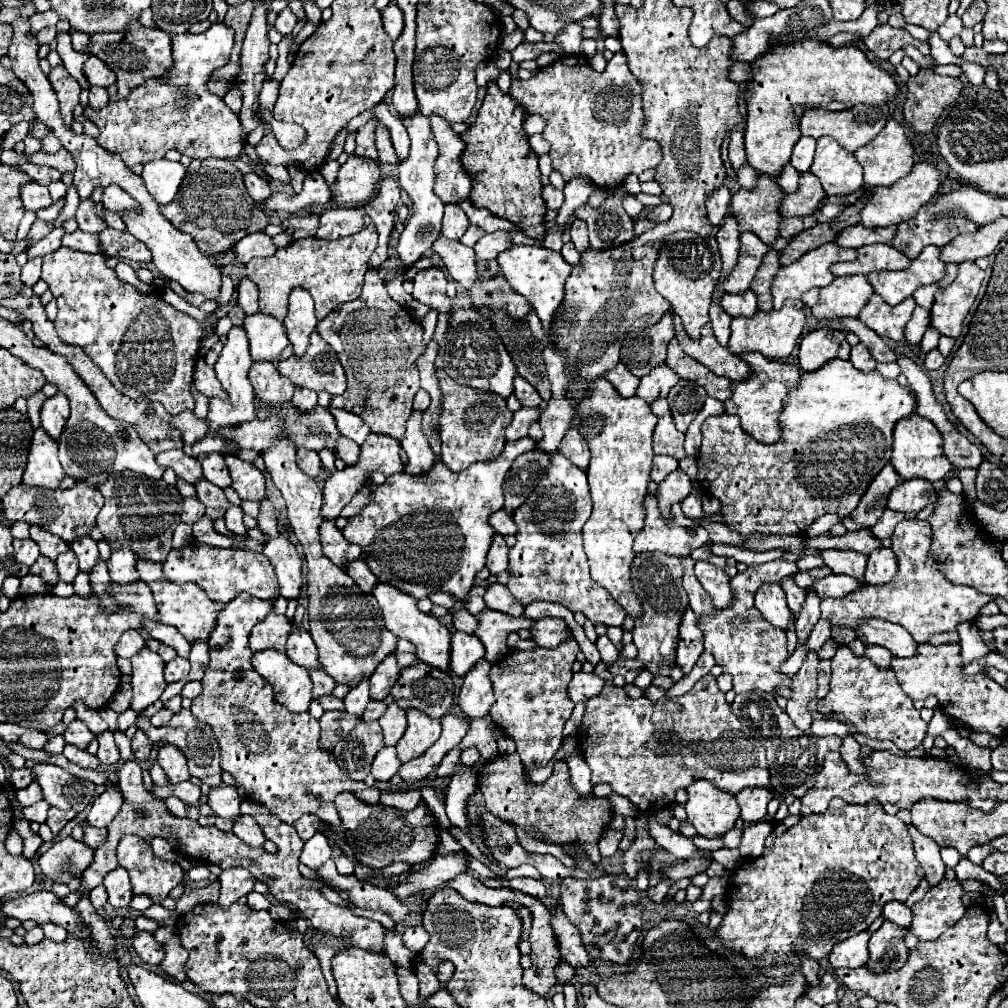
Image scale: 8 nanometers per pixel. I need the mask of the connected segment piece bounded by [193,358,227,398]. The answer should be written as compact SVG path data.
M203 358L197 360L193 382L195 382L195 388L197 388L201 394L209 396L209 398L213 398L213 396L225 398L225 396L227 396L227 392L223 392L221 384L219 384L219 380L217 380L217 376L215 376L215 370L213 370L211 366L207 366Z

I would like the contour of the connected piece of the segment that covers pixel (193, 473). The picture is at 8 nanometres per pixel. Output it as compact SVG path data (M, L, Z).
M183 450L161 452L161 454L157 454L157 462L161 466L165 466L165 468L173 468L175 474L179 478L183 478L185 482L189 482L189 484L195 484L195 482L199 482L203 478L199 460L187 456Z

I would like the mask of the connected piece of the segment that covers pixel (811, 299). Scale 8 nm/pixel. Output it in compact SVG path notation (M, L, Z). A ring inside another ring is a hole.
M867 276L835 278L825 288L813 288L801 296L803 304L811 310L815 320L841 320L857 318L867 298L873 294Z

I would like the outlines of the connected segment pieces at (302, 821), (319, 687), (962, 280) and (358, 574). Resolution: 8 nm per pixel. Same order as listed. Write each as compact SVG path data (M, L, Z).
M303 816L293 826L297 828L297 834L301 836L301 840L309 840L317 832L317 828L323 826L323 822L319 822L315 816Z
M311 670L309 674L313 680L313 700L319 700L325 694L331 694L333 688L337 686L337 682L331 676L327 676L327 672L323 670Z
M963 262L959 264L959 274L953 284L941 288L935 294L935 302L931 308L931 326L937 328L939 334L959 338L963 320L979 294L983 276L983 270L979 270L975 262Z
M355 560L355 562L349 566L349 576L357 582L357 586L359 586L363 592L369 592L369 594L371 594L371 588L375 588L377 578L371 574L371 570L367 568L367 564L365 564L363 560Z

